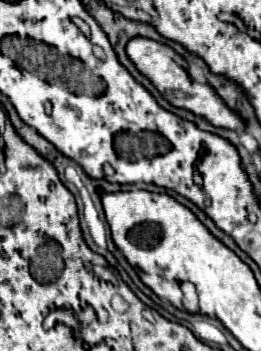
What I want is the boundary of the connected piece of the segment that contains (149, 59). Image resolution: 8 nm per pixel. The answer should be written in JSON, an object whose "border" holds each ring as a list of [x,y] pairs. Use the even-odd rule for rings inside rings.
{"border":[[[131,38],[127,42],[127,56],[135,64],[135,68],[145,78],[151,80],[151,84],[165,96],[165,100],[171,106],[189,110],[195,116],[201,116],[203,120],[207,120],[209,124],[213,124],[217,128],[231,128],[231,130],[243,128],[243,120],[225,106],[225,102],[217,96],[217,92],[209,84],[199,84],[199,82],[189,78],[185,68],[177,62],[177,54],[169,46],[159,44],[155,40],[149,40],[149,38]]]}

